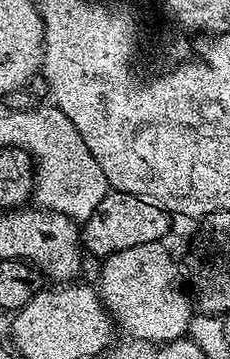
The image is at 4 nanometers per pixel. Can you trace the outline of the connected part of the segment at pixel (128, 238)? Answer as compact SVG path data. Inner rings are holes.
M110 191L94 207L94 215L82 222L80 240L85 254L93 253L97 259L126 251L126 247L138 247L142 243L163 242L173 218L162 207L129 193Z

